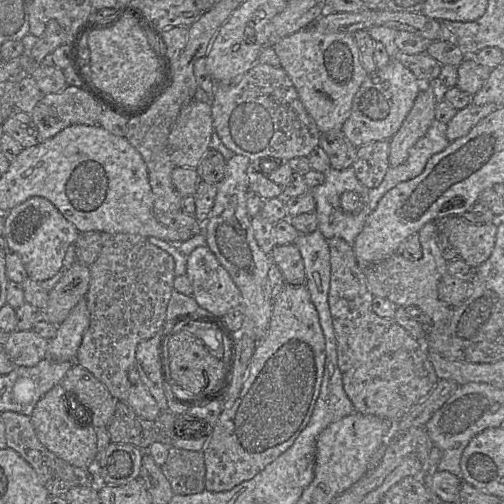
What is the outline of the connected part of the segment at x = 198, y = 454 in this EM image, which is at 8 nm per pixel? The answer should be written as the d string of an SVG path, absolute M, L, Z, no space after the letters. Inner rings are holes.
M169 446L168 457L161 466L174 494L196 494L205 490L205 462L202 451Z

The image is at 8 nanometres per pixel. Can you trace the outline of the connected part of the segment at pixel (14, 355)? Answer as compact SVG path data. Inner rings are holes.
M32 329L8 334L4 349L14 366L33 367L45 359L49 340Z

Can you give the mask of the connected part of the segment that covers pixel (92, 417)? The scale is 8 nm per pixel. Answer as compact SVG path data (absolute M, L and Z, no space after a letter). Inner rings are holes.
M74 363L61 384L71 413L82 419L86 418L94 428L108 427L117 400L98 378L83 366Z

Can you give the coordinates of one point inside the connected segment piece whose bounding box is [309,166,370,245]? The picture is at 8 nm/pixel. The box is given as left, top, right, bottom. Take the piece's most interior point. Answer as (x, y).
(332, 221)

